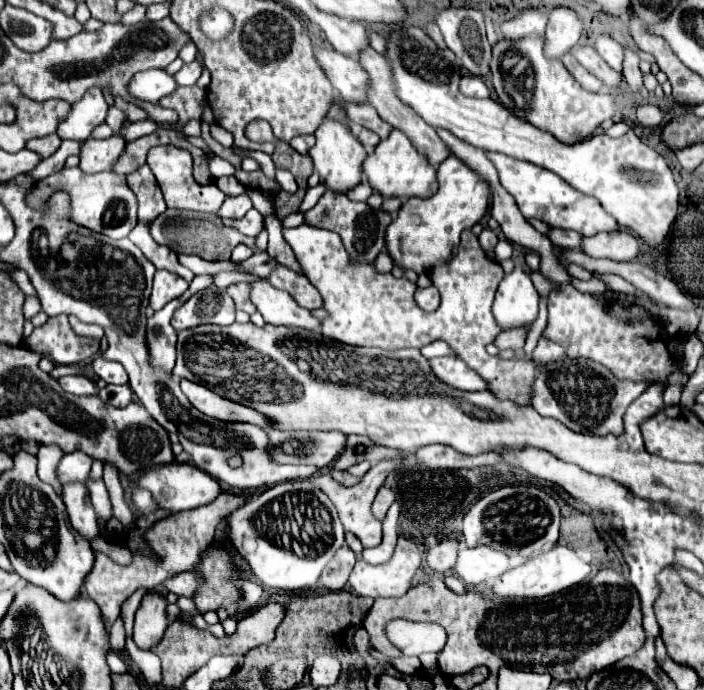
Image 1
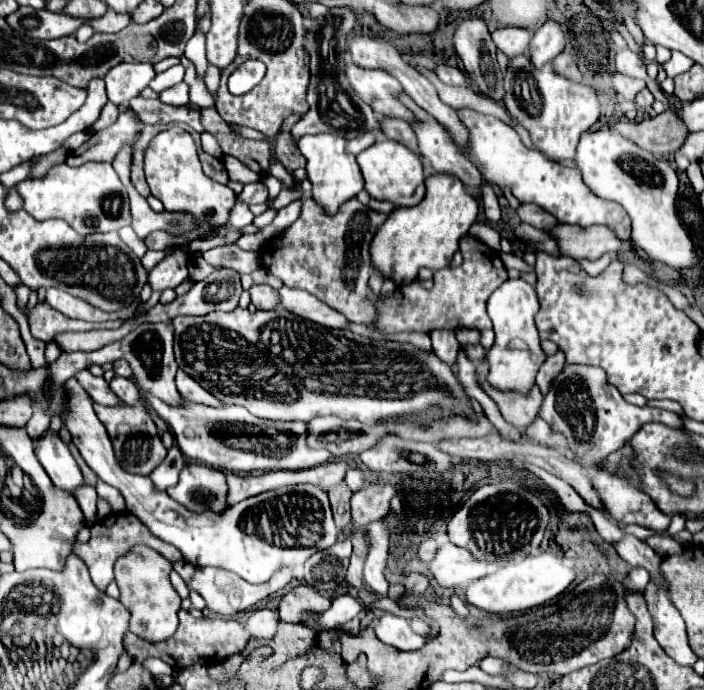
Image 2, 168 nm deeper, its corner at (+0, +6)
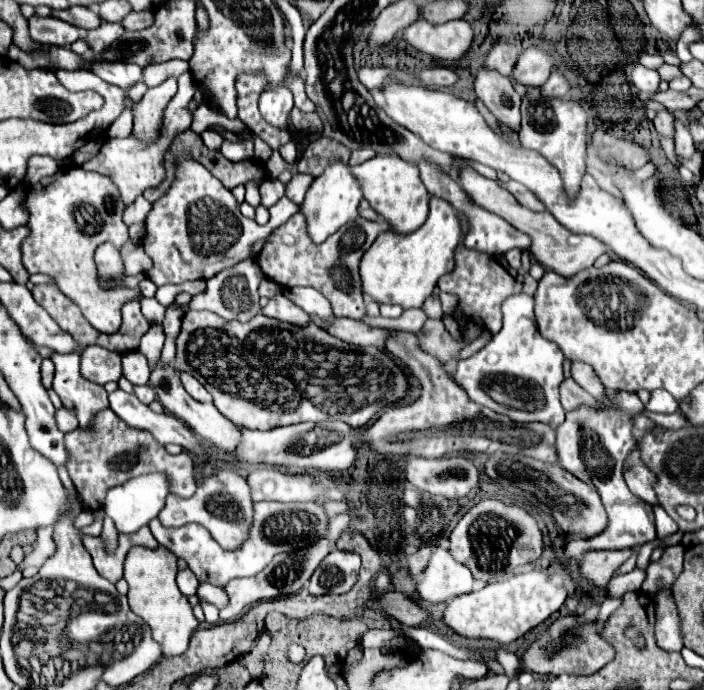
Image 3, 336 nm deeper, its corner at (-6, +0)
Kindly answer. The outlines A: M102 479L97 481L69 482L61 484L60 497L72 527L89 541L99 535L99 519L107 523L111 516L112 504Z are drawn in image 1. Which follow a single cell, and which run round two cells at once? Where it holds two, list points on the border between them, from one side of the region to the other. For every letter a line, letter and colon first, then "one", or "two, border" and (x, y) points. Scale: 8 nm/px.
A: two, border (87, 483), (90, 501), (95, 516), (98, 519)

